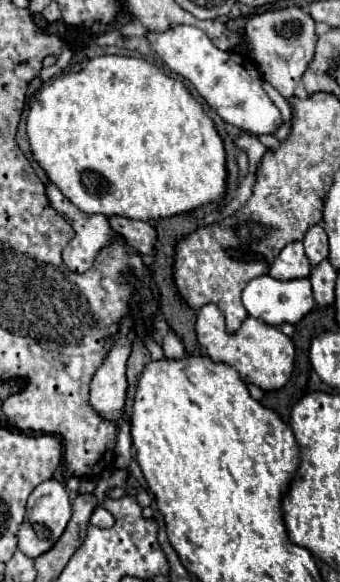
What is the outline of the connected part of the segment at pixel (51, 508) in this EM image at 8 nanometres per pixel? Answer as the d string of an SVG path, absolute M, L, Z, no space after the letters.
M56 480L42 482L40 486L34 488L34 492L28 498L26 516L24 516L24 522L18 532L18 550L24 552L28 558L42 556L58 542L58 538L62 536L62 532L66 530L66 526L70 522L70 516L72 516L72 506L70 506L70 498L68 498L64 486Z

